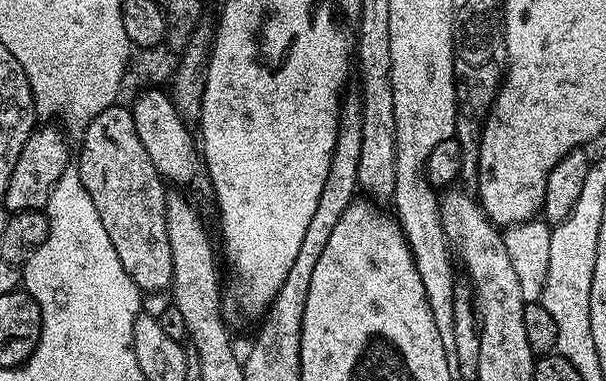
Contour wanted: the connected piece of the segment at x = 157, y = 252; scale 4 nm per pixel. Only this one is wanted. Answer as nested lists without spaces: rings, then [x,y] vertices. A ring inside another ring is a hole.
[[[113,105],[102,109],[102,113],[98,113],[98,117],[94,117],[94,121],[90,121],[90,125],[82,132],[84,139],[80,143],[80,163],[78,162],[78,170],[82,177],[82,185],[84,191],[90,193],[90,201],[92,207],[98,209],[98,217],[102,217],[102,225],[106,225],[106,233],[110,233],[110,241],[114,245],[114,249],[118,249],[118,261],[122,261],[122,269],[126,269],[126,273],[130,273],[130,277],[140,287],[141,292],[148,291],[164,291],[167,292],[172,285],[172,274],[174,273],[174,261],[170,257],[170,237],[166,233],[166,201],[169,192],[164,191],[166,188],[165,180],[161,179],[158,169],[154,169],[154,161],[150,161],[150,153],[146,153],[145,147],[142,146],[142,137],[138,137],[138,129],[134,129],[134,117],[131,110],[127,106]]]

